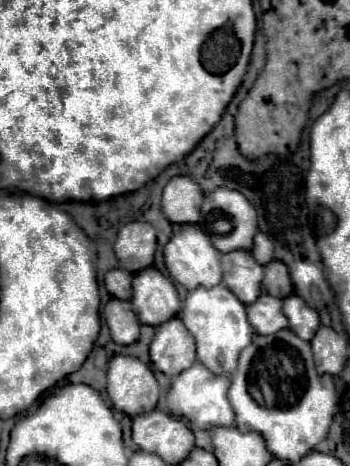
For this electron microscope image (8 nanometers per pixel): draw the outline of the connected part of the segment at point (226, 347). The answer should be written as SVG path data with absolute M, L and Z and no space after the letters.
M216 285L210 289L198 287L190 291L178 317L196 339L196 355L200 363L204 363L212 373L236 371L238 355L244 347L250 345L254 329L246 319L246 307L242 305L242 301L238 301L238 297L234 297L234 293L230 293L230 289L226 289L224 285Z

